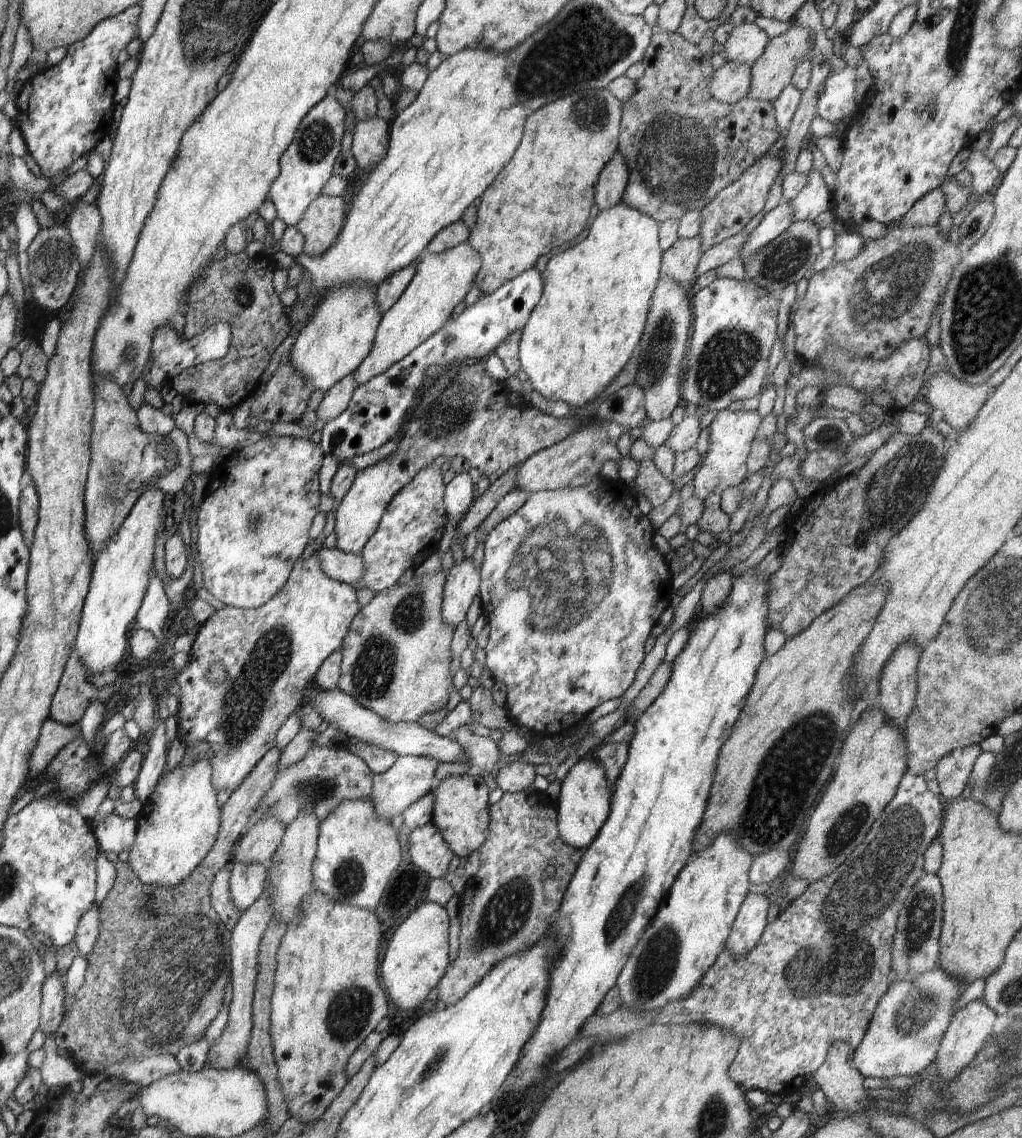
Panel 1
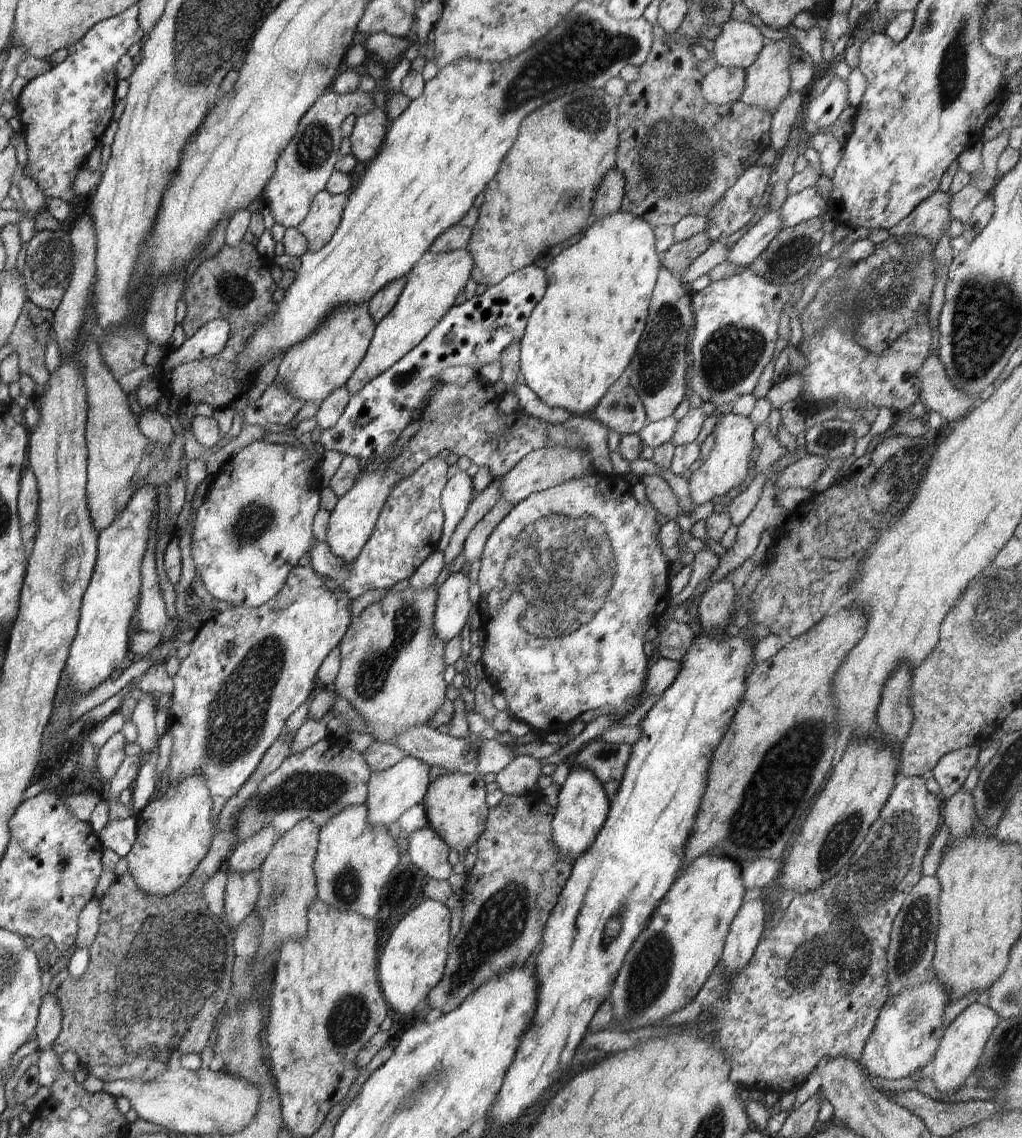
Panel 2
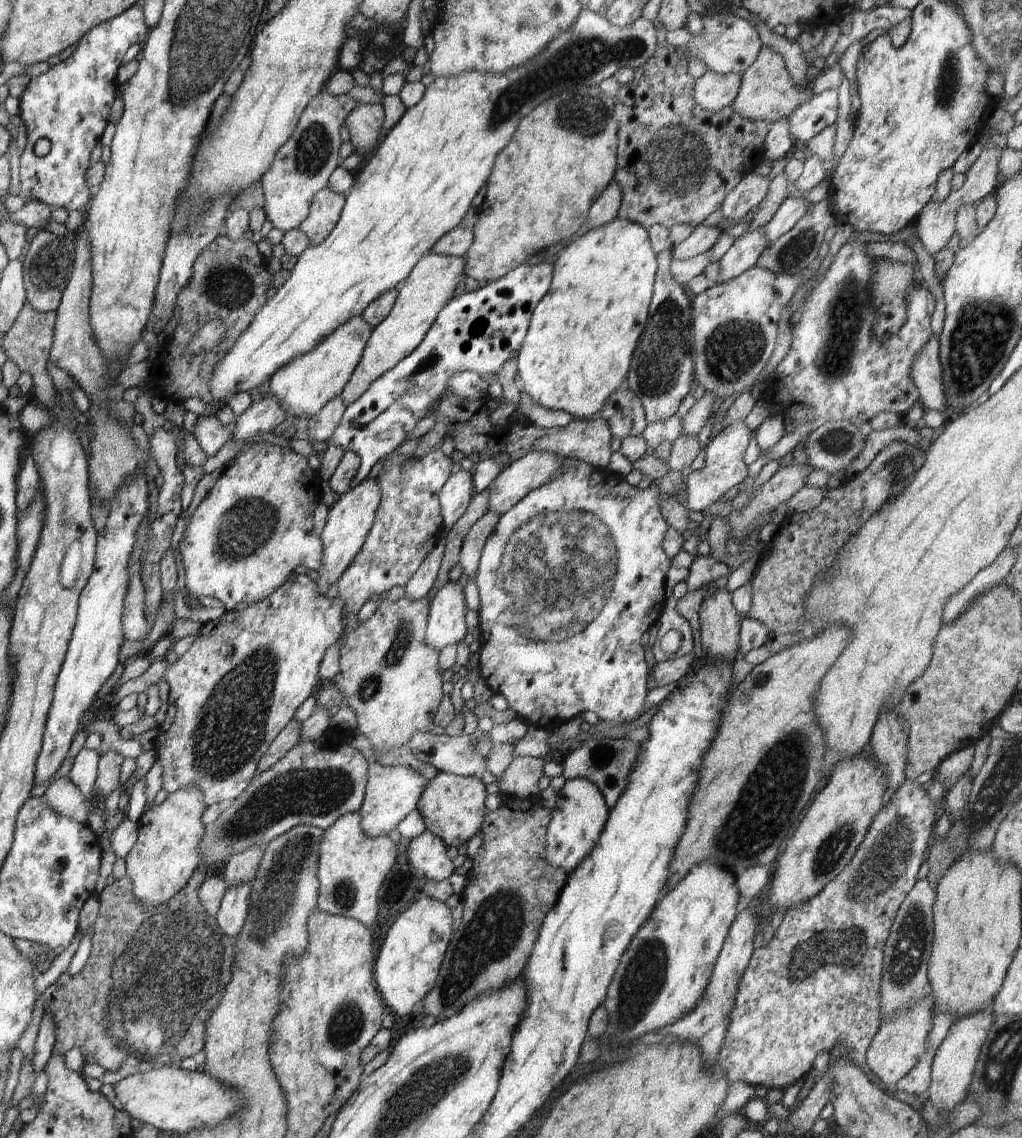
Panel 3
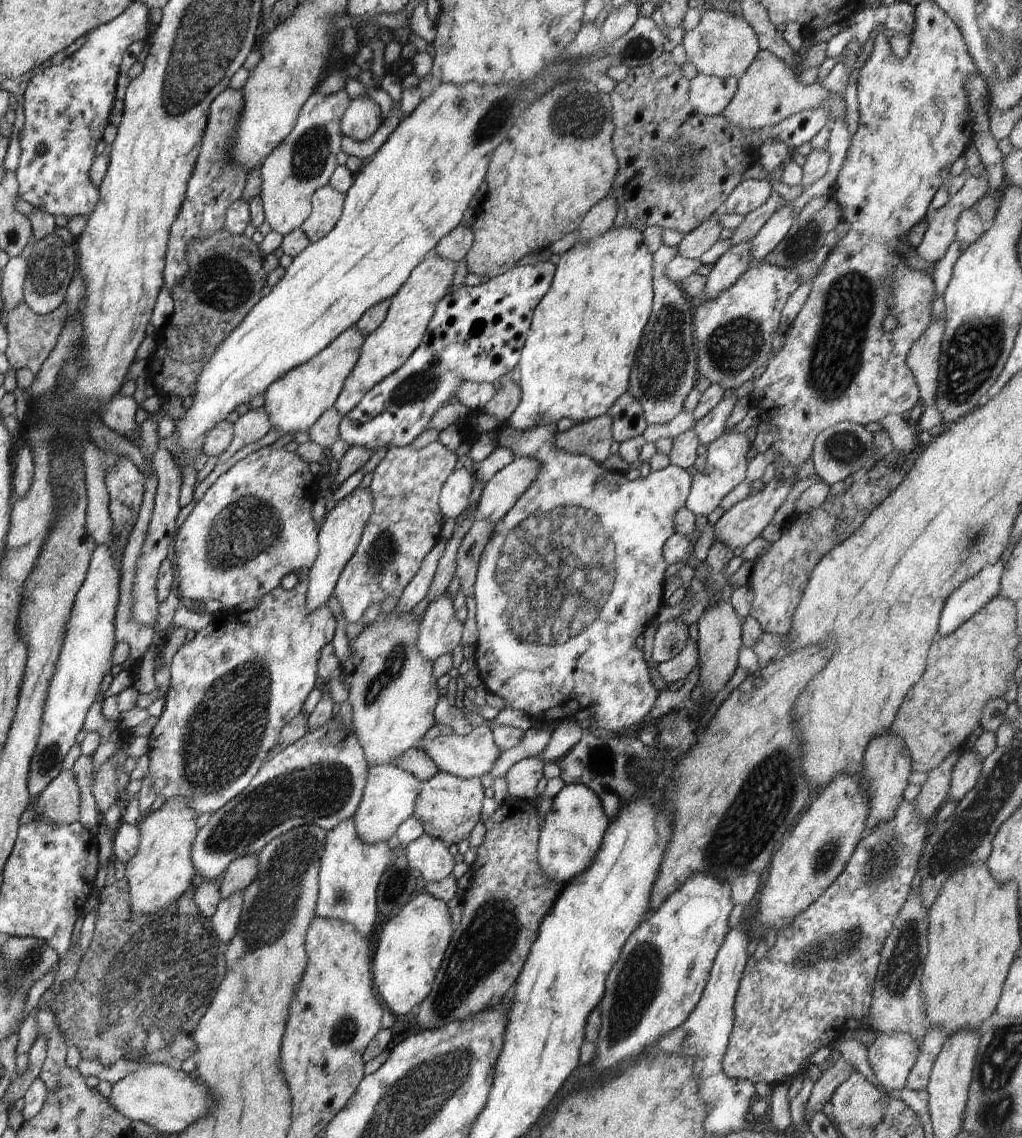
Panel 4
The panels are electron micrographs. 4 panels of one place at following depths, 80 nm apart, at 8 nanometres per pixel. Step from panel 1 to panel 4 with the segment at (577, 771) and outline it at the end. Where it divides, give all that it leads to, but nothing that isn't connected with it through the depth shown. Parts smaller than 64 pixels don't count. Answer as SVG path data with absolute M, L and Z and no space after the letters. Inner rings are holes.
M582 783L564 785L553 798L550 812L547 812L544 818L545 821L539 838L537 859L546 876L553 881L558 881L561 888L564 888L569 880L572 880L577 874L580 874L580 871L586 870L590 866L597 850L600 848L602 837L611 820L604 812L602 801L598 798L598 795Z

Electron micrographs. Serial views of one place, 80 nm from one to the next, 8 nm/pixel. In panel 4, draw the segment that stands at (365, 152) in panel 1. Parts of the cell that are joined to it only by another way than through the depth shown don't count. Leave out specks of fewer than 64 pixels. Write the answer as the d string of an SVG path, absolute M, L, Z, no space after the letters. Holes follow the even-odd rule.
M351 99L342 115L341 131L354 140L367 141L383 123L380 107L370 99Z

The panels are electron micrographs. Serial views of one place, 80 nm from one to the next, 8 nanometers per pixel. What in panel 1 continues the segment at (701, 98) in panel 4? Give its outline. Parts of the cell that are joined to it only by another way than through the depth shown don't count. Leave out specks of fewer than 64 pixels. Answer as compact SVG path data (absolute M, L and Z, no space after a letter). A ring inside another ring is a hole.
M726 61L713 74L709 84L711 95L720 102L736 104L748 97L751 78L750 64Z

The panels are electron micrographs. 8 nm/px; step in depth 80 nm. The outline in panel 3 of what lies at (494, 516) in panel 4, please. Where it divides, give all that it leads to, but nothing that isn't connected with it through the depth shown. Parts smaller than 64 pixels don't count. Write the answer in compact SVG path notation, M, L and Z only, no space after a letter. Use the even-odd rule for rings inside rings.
M528 451L519 459L516 459L509 467L500 471L497 477L490 483L489 510L490 513L500 513L501 516L508 512L515 504L518 504L529 492L536 491L547 482L550 482L559 474L566 457L550 451Z

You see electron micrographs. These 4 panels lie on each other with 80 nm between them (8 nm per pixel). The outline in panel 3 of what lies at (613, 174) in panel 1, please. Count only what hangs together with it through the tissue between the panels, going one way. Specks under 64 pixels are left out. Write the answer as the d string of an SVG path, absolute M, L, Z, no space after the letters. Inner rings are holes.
M612 179L589 208L586 222L589 230L612 222L617 217L622 195L621 186Z

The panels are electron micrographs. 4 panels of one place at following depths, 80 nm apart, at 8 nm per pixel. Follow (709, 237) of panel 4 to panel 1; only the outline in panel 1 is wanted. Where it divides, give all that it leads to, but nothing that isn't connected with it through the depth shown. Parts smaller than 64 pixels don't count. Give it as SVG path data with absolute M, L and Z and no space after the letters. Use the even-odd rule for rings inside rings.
M701 238L678 239L670 248L663 251L660 278L673 278L682 288L691 293L698 278L696 269L703 255L700 250Z

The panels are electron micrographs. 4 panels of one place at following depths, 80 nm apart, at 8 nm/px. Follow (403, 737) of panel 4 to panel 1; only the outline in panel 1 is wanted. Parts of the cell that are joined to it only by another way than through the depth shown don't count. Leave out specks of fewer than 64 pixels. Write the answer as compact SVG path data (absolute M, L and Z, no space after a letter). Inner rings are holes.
M438 569L432 574L421 576L418 580L412 578L403 585L396 583L394 586L380 591L368 605L362 607L356 613L356 616L353 618L352 624L342 641L340 652L343 654L343 659L341 660L341 673L337 688L342 692L353 696L358 704L361 704L363 707L372 710L372 712L379 714L384 720L387 720L392 724L399 722L416 723L423 714L435 713L440 709L444 709L448 702L448 698L450 698L450 694L456 690L454 683L452 683L452 677L450 676L450 662L452 658L449 647L454 634L454 629L452 625L449 625L443 619L442 612L446 579L447 577L445 577L443 570Z

